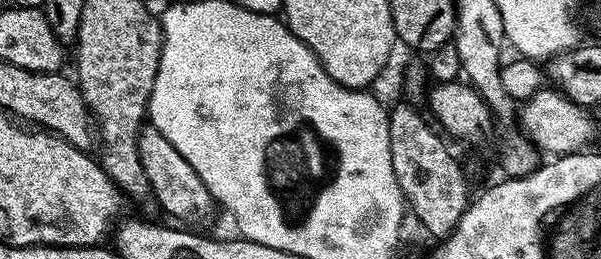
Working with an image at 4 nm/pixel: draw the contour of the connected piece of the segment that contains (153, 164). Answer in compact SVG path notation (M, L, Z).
M146 125L140 134L139 142L139 158L143 163L144 173L147 174L148 182L152 186L155 200L158 200L160 206L171 216L179 219L183 224L203 228L217 211L217 203L209 187L203 182L199 174L196 173L195 168L175 146L168 142L163 134L153 125Z

